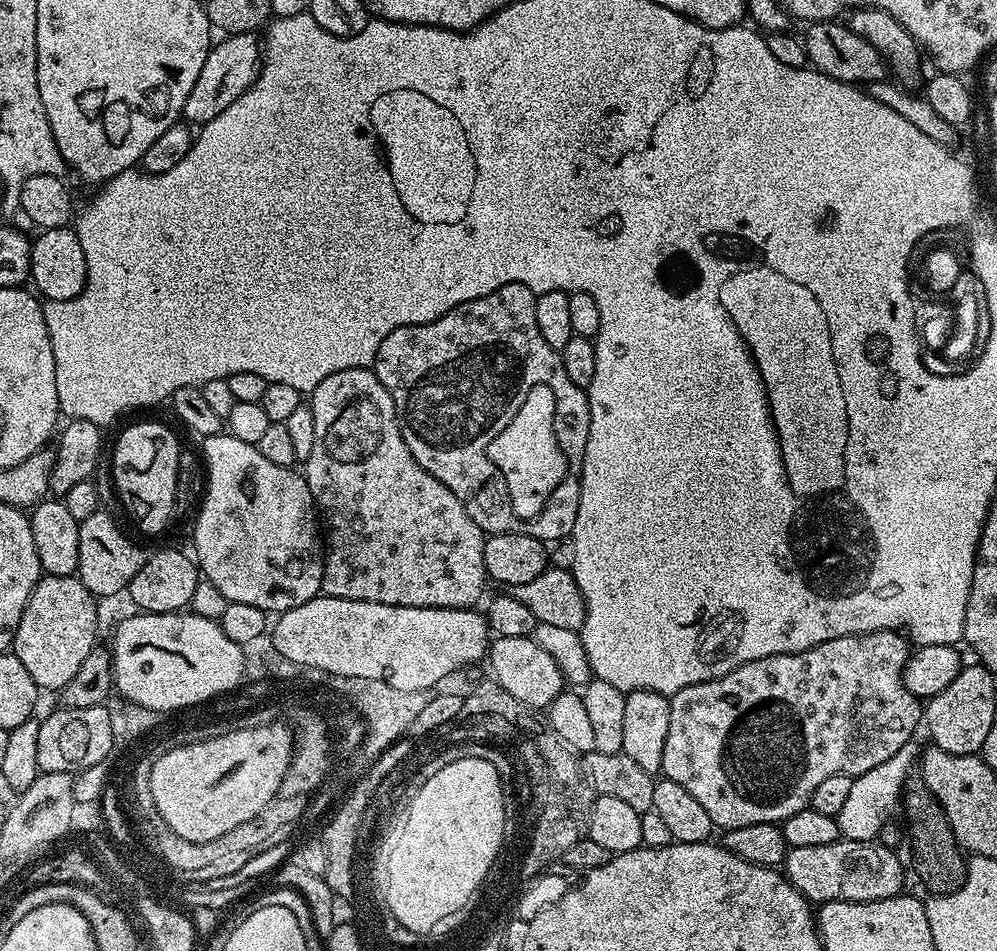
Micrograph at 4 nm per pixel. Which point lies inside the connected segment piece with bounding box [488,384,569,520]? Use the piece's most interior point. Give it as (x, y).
(527, 454)

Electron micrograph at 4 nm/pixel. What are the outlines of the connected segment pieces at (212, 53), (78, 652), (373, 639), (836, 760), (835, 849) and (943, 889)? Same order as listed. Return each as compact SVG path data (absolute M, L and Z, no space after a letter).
M243 32L237 36L225 35L224 40L217 39L208 49L206 63L202 65L202 74L198 74L198 82L194 82L194 90L190 90L186 98L186 106L182 113L183 119L192 126L209 124L230 102L238 102L246 90L260 76L262 67L262 44L250 32Z
M41 575L26 602L22 622L14 634L11 651L26 666L30 678L42 690L58 690L74 678L74 673L86 662L86 654L97 647L97 597L81 582L79 575Z
M323 594L279 613L270 633L278 653L298 665L328 671L330 675L378 679L398 690L421 693L435 684L437 687L450 670L464 668L467 664L479 665L490 648L488 622L472 608L403 608Z
M863 632L857 636L830 638L810 650L802 650L794 654L778 654L770 658L758 658L754 662L746 662L738 666L730 674L710 682L698 682L694 686L686 686L674 693L670 699L670 734L666 734L666 747L662 750L662 766L660 772L663 779L678 782L698 803L710 814L710 822L720 830L737 828L738 826L754 826L758 822L780 824L790 814L798 814L798 810L809 807L814 790L830 774L846 774L850 777L866 774L866 770L874 770L874 766L882 766L886 758L894 758L894 754L905 751L909 747L908 739L922 724L922 704L917 696L910 694L904 685L904 663L910 655L910 644L900 632Z
M845 840L826 842L826 846L789 848L782 871L794 887L813 905L826 902L878 902L905 891L906 864L883 842Z
M912 774L909 775L908 779L904 782L904 791L902 793L902 808L904 804L904 820L908 823L908 836L906 832L906 840L909 840L912 843L912 864L910 860L910 868L916 871L916 876L920 879L920 884L925 888L928 894L931 894L933 897L941 897L950 894L954 894L960 887L964 884L964 879L966 878L966 874L968 873L968 860L966 859L966 853L963 848L961 848L960 844L954 838L954 830L950 830L950 822L946 818L946 814L942 810L942 806L938 801L934 798L934 794L929 788L925 788L923 780L920 779L919 775Z

